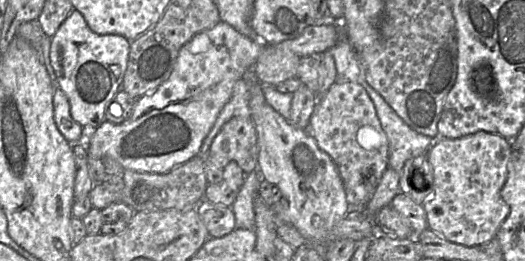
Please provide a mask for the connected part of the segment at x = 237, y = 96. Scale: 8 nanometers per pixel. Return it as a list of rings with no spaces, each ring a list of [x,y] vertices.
[[[244,79],[235,82],[231,98],[218,114],[213,127],[202,142],[198,154],[200,157],[207,158],[213,139],[222,126],[235,116],[250,116],[249,88]]]

